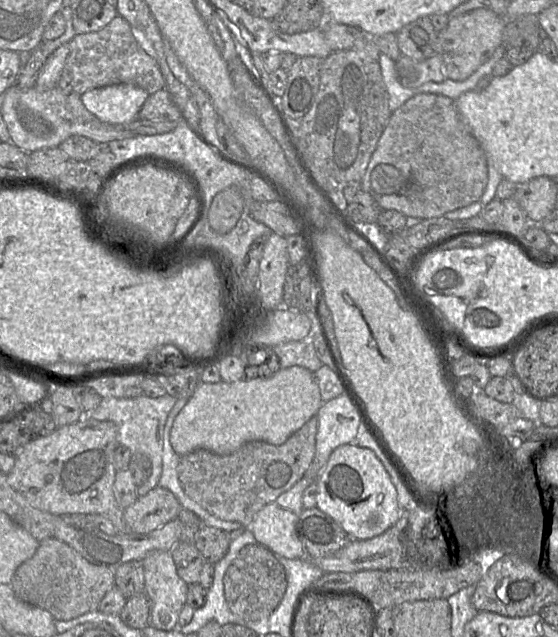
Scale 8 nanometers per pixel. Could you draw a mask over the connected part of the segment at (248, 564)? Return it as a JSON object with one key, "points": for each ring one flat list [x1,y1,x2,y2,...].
{"points":[[256,543,246,545,239,551,225,572,223,584,230,611,245,621,258,621,267,618,279,605,287,587,287,576,275,554]]}

